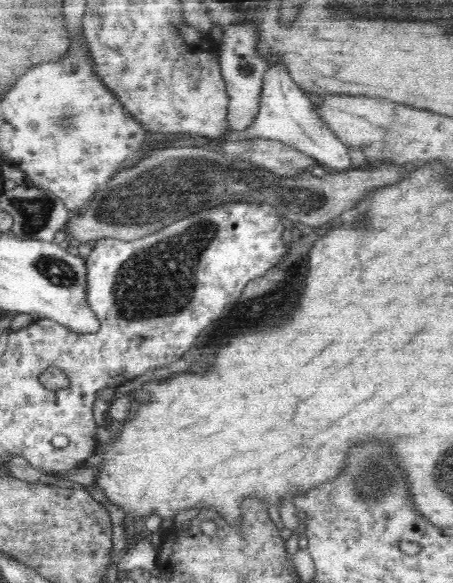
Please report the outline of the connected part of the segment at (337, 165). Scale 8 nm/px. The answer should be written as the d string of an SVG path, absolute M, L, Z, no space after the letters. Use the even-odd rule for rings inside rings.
M270 66L263 78L262 94L260 94L260 108L258 115L250 128L242 132L229 130L225 142L245 139L272 139L283 142L306 154L306 158L315 158L329 171L347 171L352 168L348 147L332 133L332 129L322 121L320 114L314 109L310 98L294 86L292 78L286 78L286 70L278 66Z

